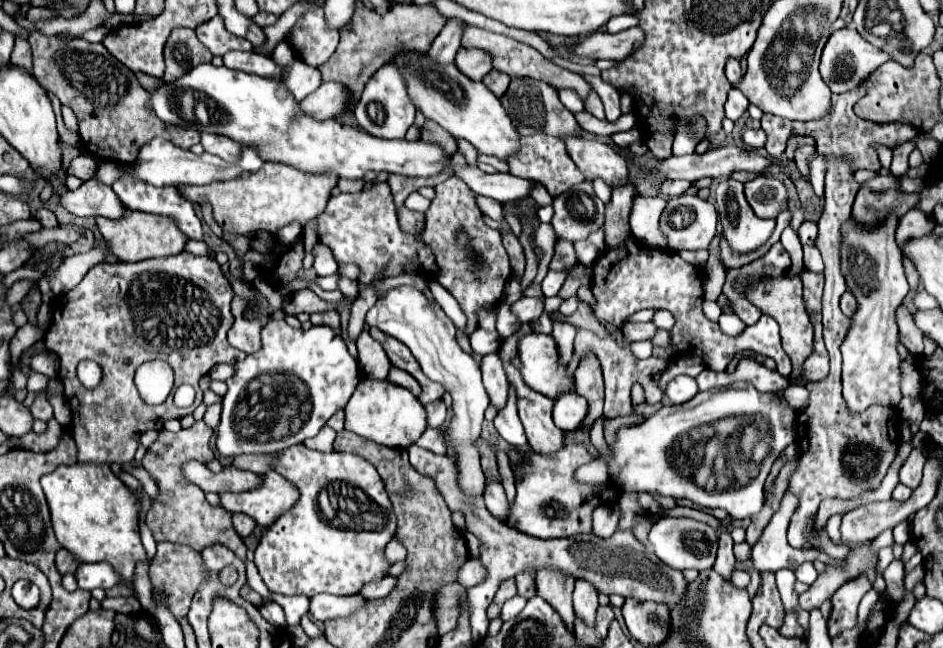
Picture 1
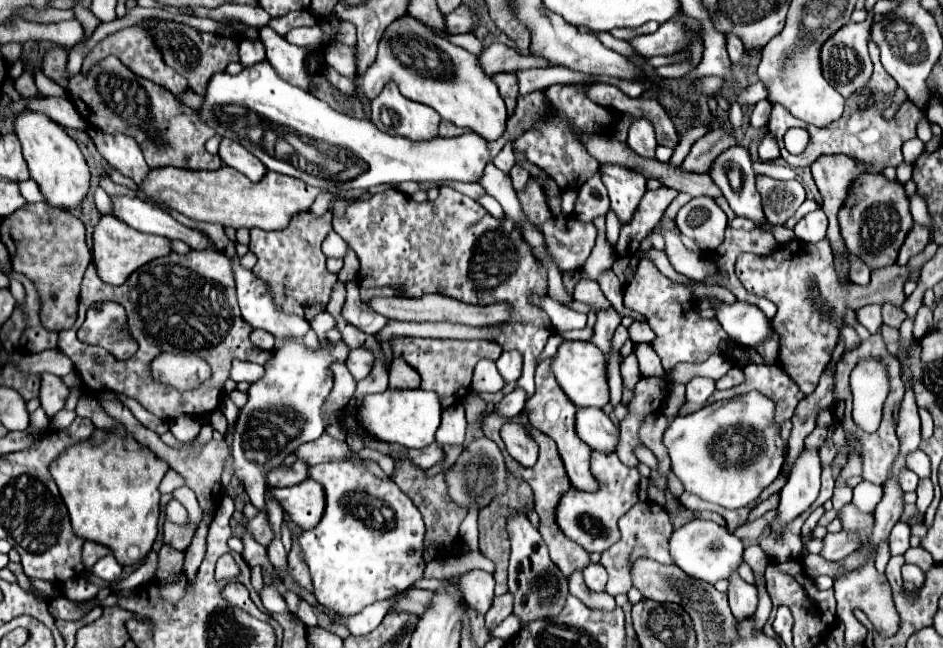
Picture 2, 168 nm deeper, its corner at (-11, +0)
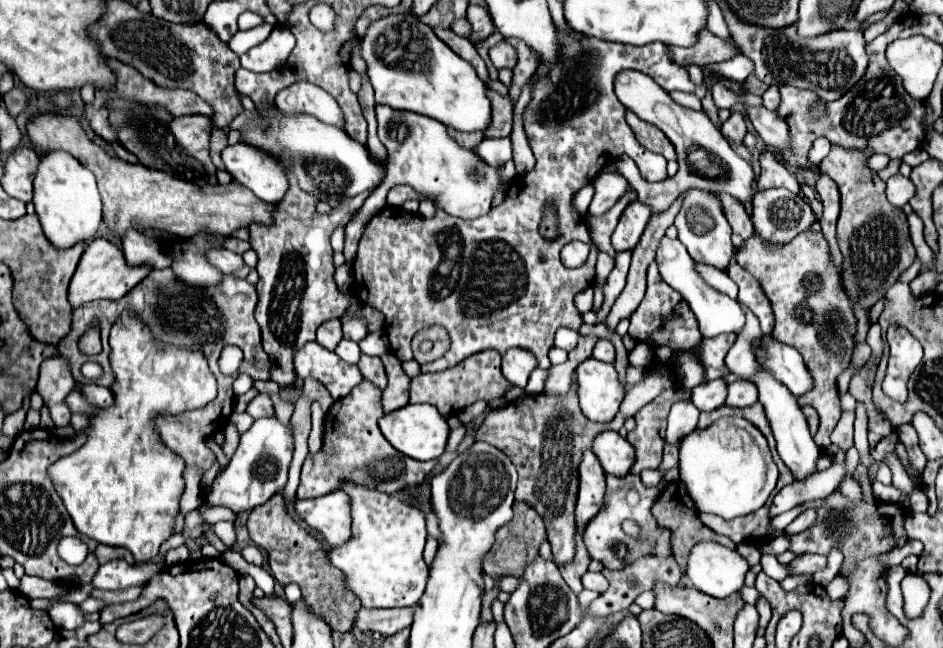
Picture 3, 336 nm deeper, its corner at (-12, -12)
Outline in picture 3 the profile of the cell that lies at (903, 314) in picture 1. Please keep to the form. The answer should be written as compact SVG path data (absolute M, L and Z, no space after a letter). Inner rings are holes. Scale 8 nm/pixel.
M811 230L793 238L791 244L785 244L783 248L763 244L757 236L753 236L745 240L745 246L737 252L737 264L759 280L771 302L775 314L775 326L771 336L777 342L789 344L797 352L801 352L807 368L813 372L813 392L809 392L809 396L801 396L799 404L809 404L819 412L821 424L813 438L815 444L825 450L827 446L831 446L829 436L841 416L837 376L851 362L851 352L855 344L853 334L857 330L853 304L847 298L841 286L841 276L831 262L829 244L821 232Z

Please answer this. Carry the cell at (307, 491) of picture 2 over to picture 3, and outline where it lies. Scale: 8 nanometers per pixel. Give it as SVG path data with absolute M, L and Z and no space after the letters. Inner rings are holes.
M343 490L325 494L321 498L313 498L313 500L297 500L295 504L297 514L317 532L321 532L325 536L325 542L335 546L345 544L345 540L351 538L351 498L345 496Z

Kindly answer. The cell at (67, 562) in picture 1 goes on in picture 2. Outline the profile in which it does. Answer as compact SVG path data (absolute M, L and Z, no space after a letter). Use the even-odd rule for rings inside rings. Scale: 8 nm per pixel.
M84 542L84 548L82 548L82 562L84 566L90 570L102 556L106 556L110 550L100 546L100 544L92 544L92 542Z

